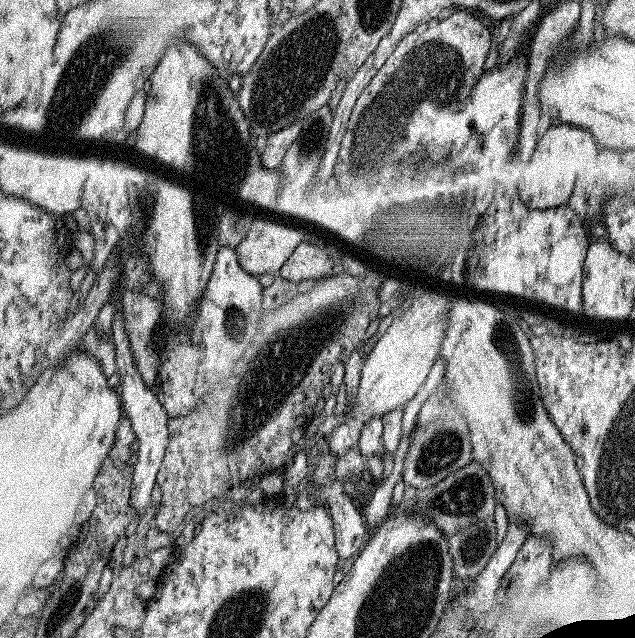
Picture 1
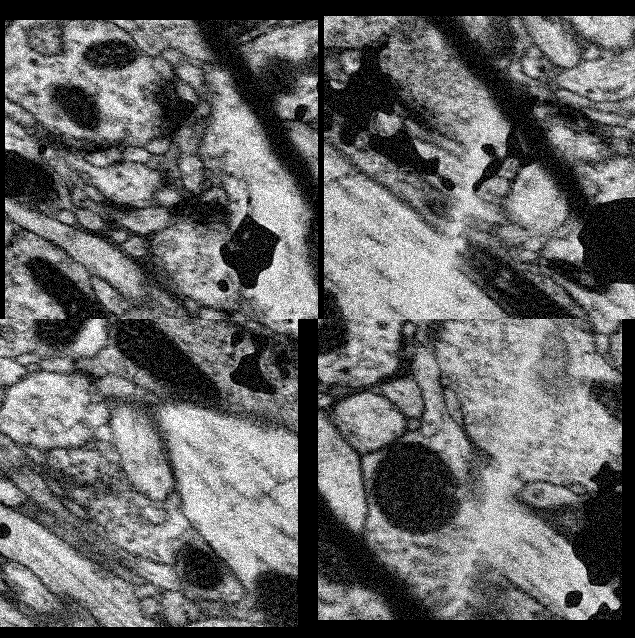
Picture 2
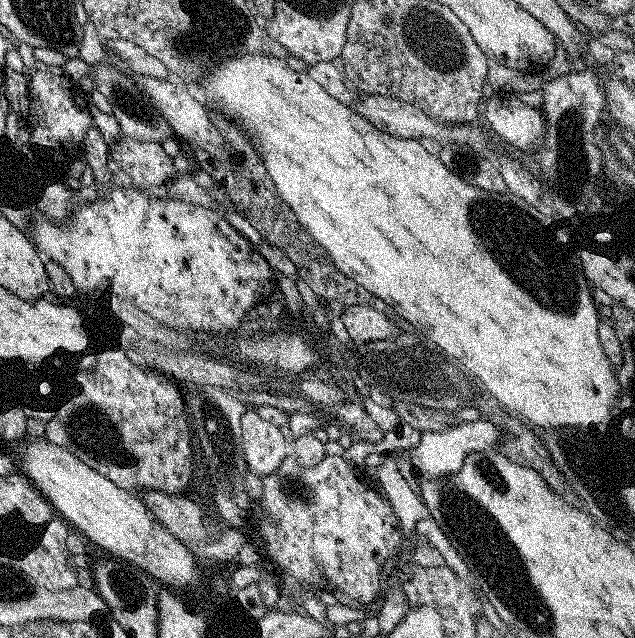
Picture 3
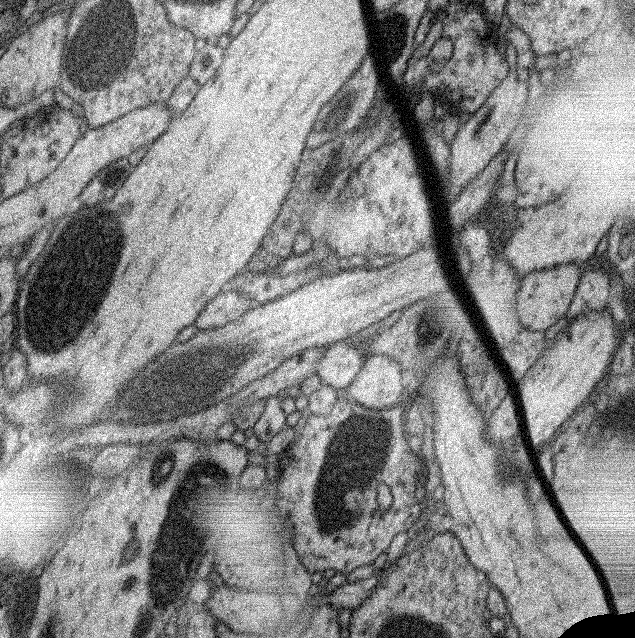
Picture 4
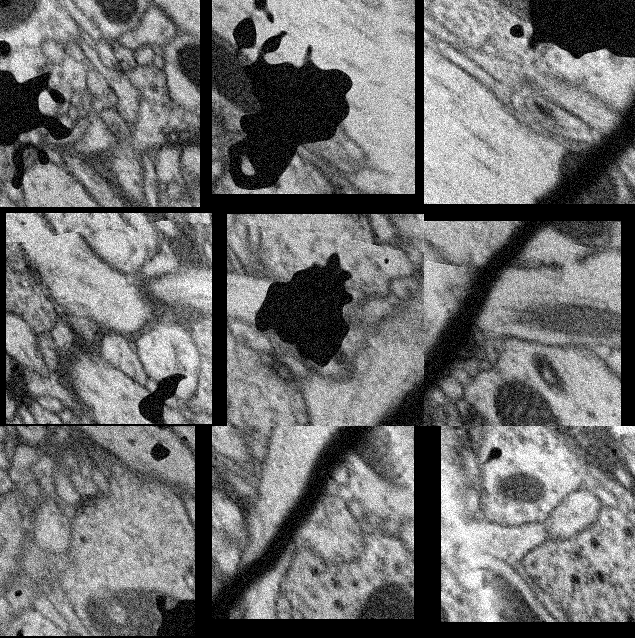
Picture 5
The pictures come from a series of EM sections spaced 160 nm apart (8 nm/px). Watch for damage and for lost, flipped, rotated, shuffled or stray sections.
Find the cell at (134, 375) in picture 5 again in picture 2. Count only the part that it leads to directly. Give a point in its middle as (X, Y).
(403, 391)

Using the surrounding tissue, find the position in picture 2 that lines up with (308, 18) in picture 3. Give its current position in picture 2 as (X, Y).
(46, 418)

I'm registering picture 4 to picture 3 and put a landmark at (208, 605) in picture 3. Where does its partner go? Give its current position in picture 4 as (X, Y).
(471, 535)

